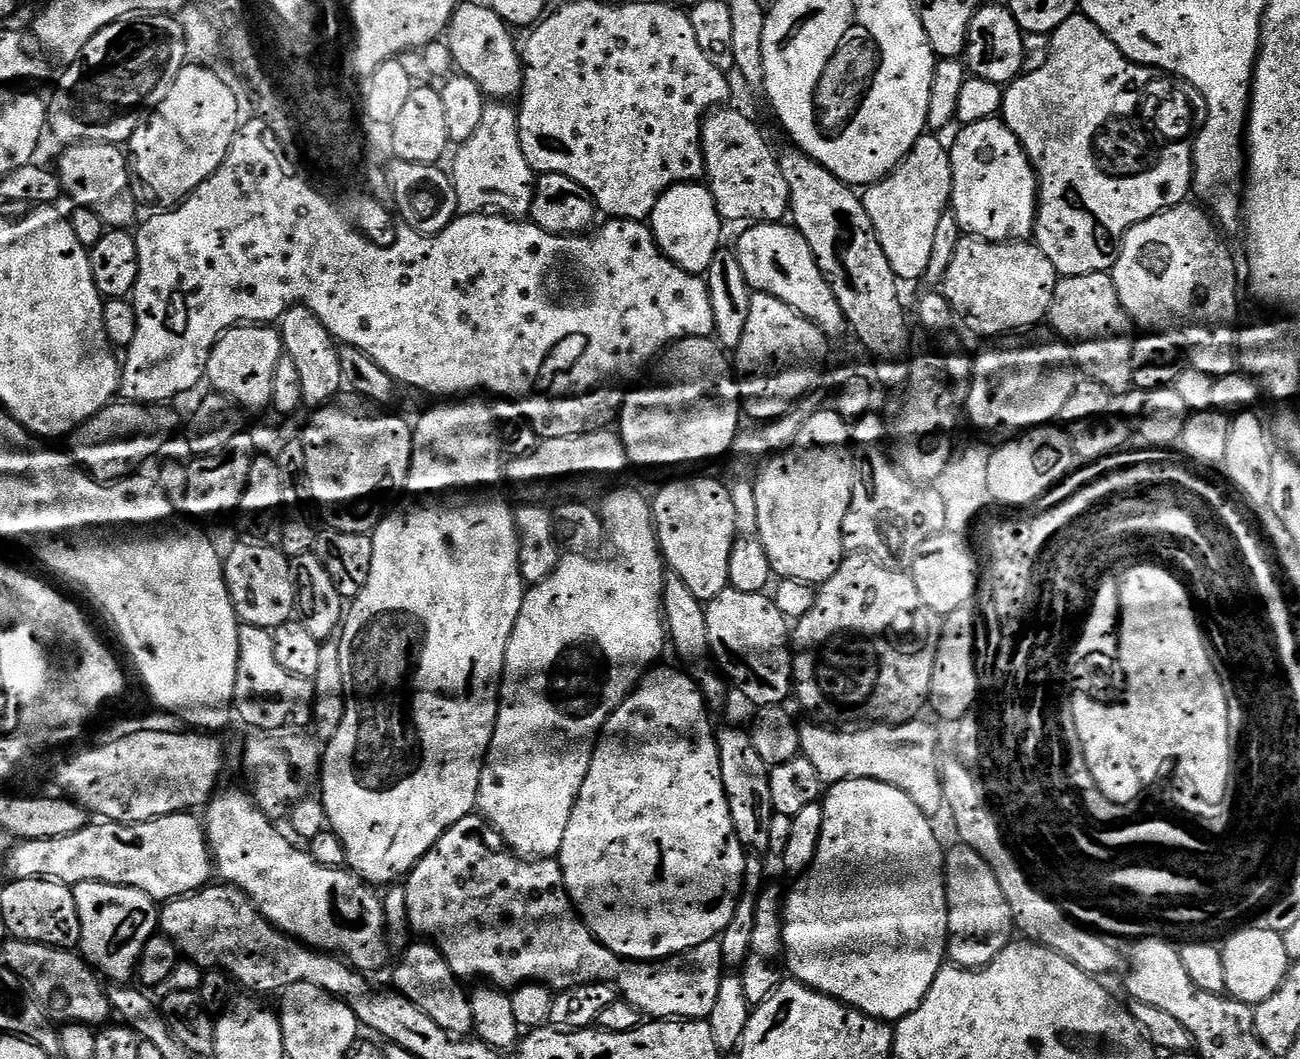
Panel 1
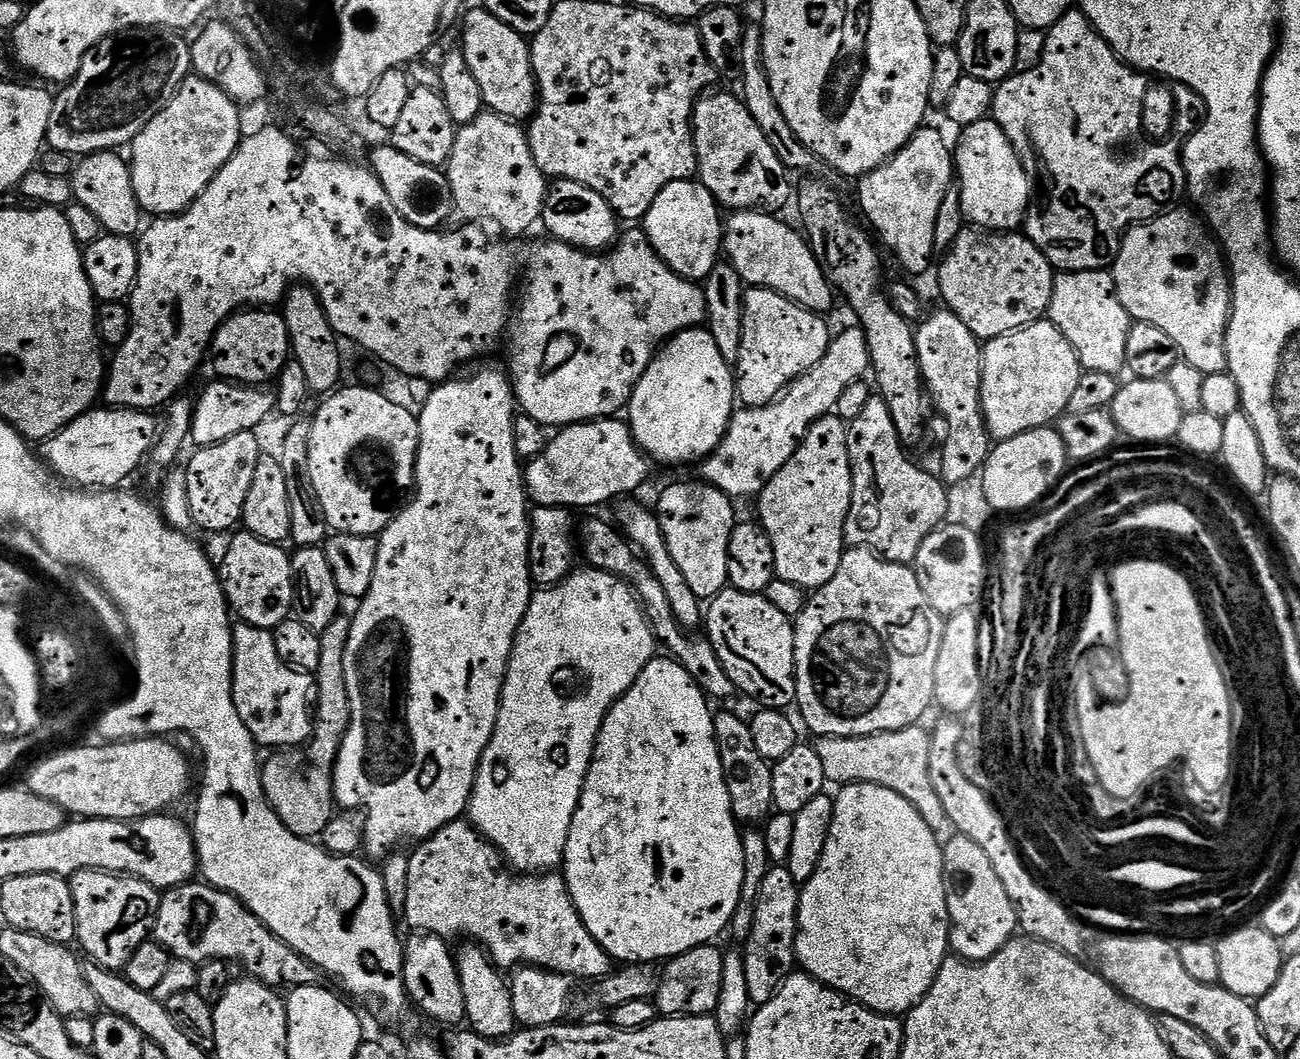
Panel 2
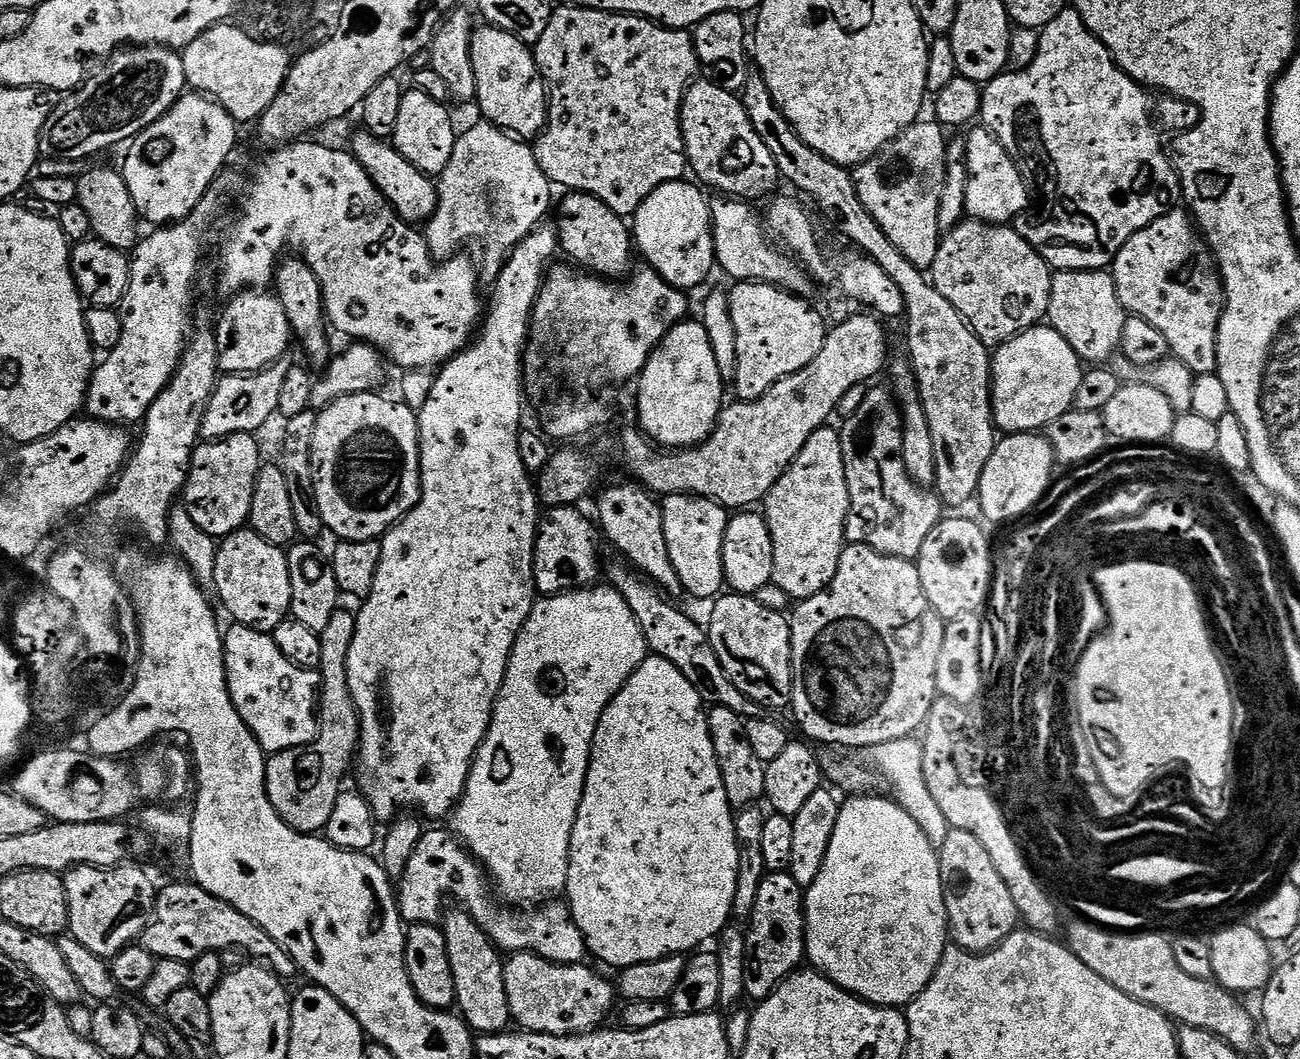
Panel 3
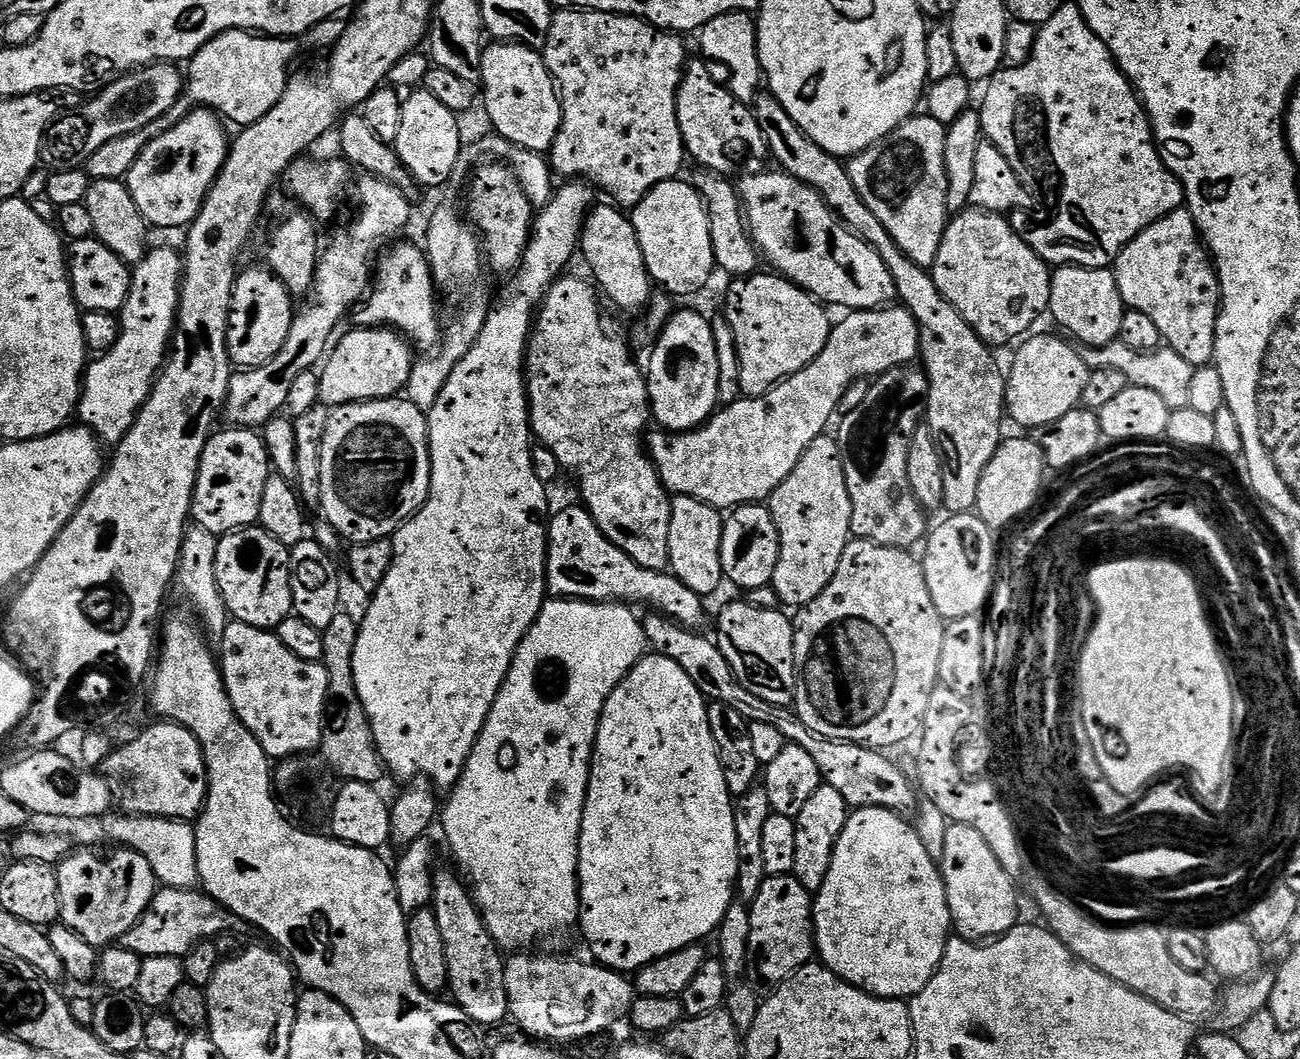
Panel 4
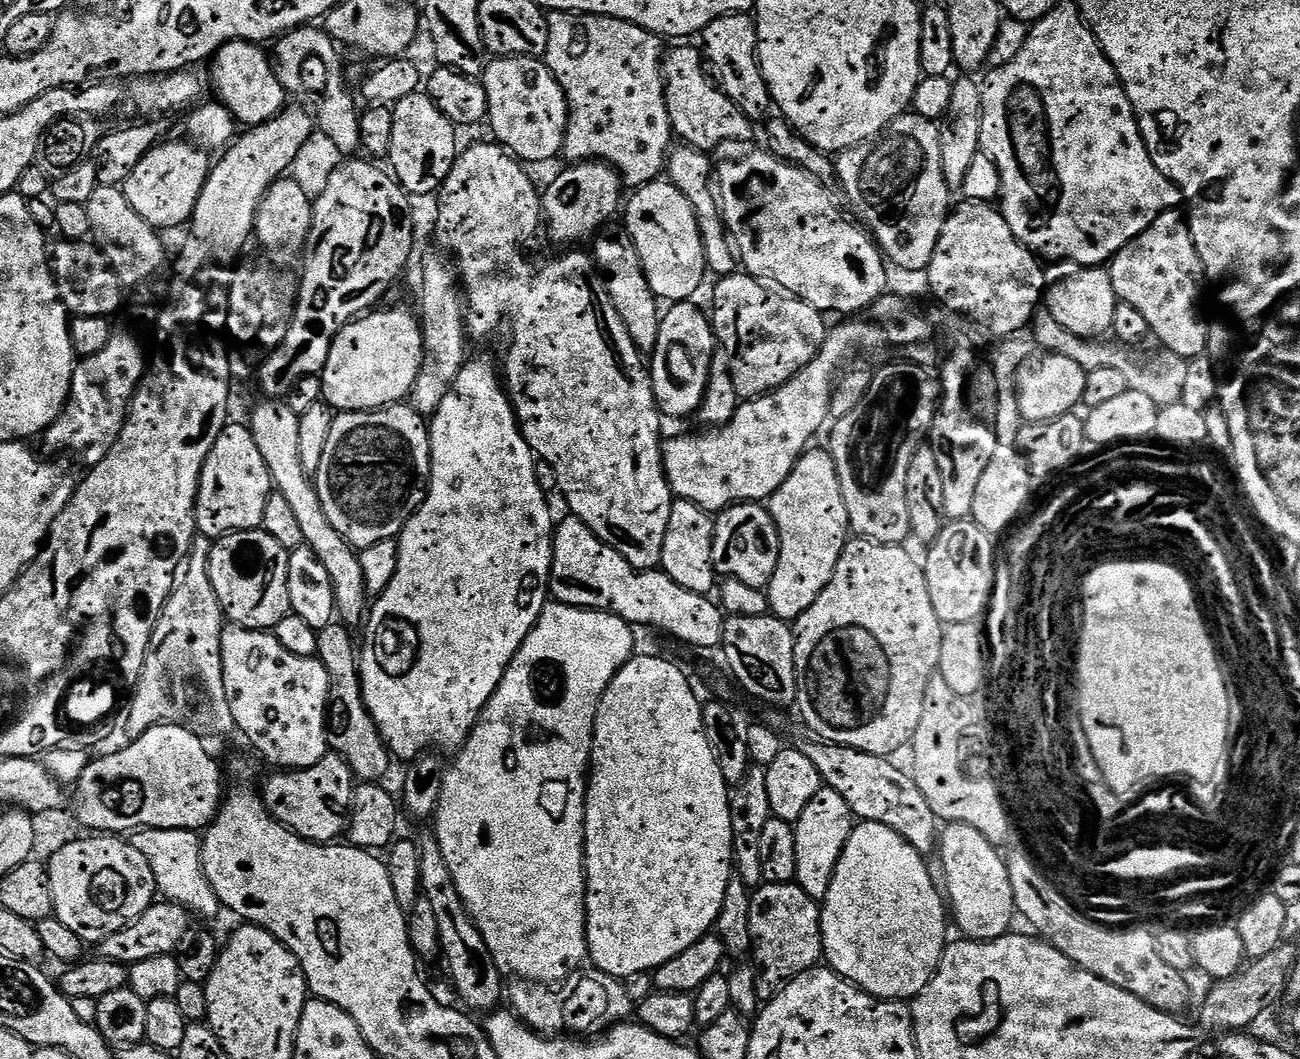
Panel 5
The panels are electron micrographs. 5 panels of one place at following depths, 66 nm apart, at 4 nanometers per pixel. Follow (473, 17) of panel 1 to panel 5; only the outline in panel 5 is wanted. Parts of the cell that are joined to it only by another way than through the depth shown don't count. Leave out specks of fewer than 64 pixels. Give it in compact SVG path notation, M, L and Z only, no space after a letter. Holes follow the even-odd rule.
M497 56L487 61L482 83L488 99L487 123L511 155L529 165L559 157L568 129L568 99L543 59L536 56Z

